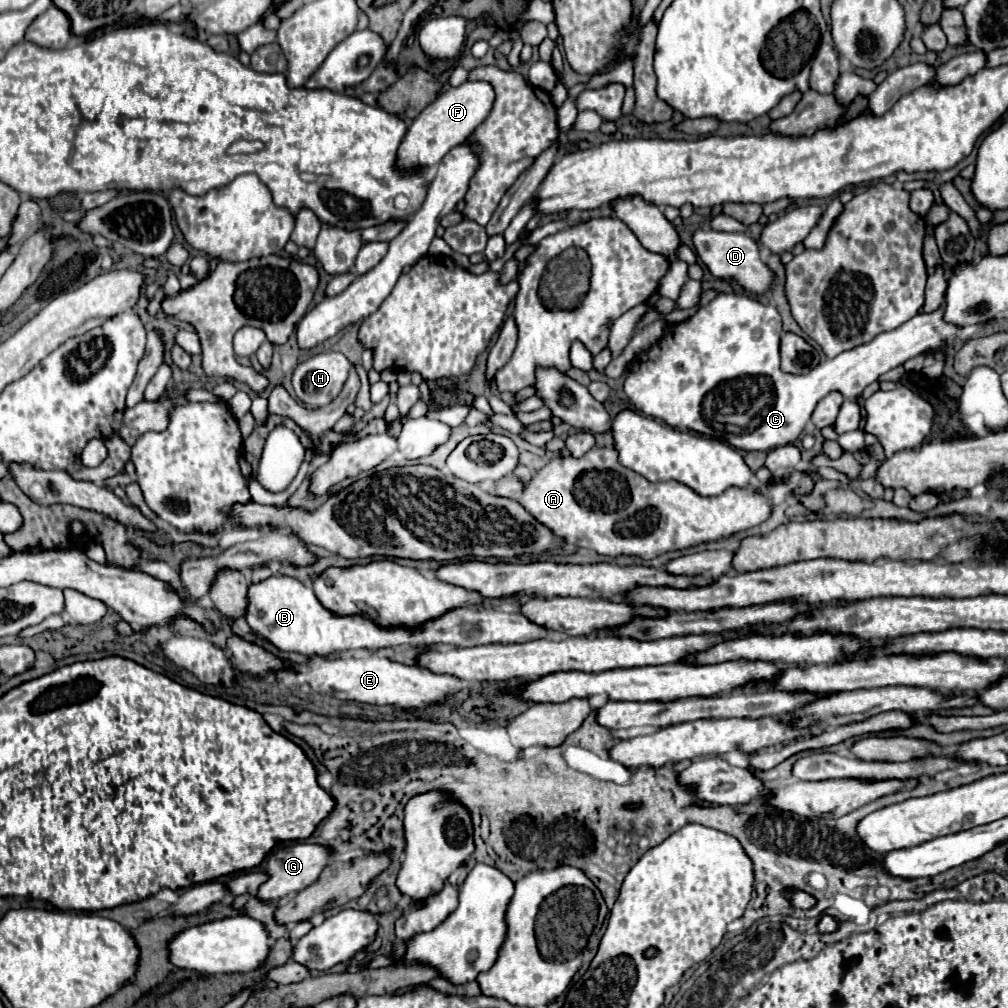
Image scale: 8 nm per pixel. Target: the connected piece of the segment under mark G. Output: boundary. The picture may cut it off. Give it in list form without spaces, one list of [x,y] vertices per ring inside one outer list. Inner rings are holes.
[[[286,844],[286,846],[274,848],[268,856],[270,878],[260,886],[258,898],[280,900],[280,898],[286,898],[294,892],[308,888],[312,882],[316,882],[316,878],[320,876],[320,872],[328,864],[328,860],[330,860],[330,850],[324,846],[318,846],[318,844]]]

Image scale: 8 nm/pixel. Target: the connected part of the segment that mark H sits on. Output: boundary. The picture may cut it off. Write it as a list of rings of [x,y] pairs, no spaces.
[[[322,352],[300,362],[292,374],[292,386],[298,400],[310,406],[322,406],[334,400],[346,378],[350,362],[340,352]]]

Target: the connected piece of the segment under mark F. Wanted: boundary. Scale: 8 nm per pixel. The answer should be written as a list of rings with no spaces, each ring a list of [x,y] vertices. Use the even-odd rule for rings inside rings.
[[[466,80],[456,88],[442,92],[424,112],[412,120],[398,152],[400,168],[428,168],[442,160],[446,152],[462,144],[490,114],[494,104],[494,88],[486,80]]]

